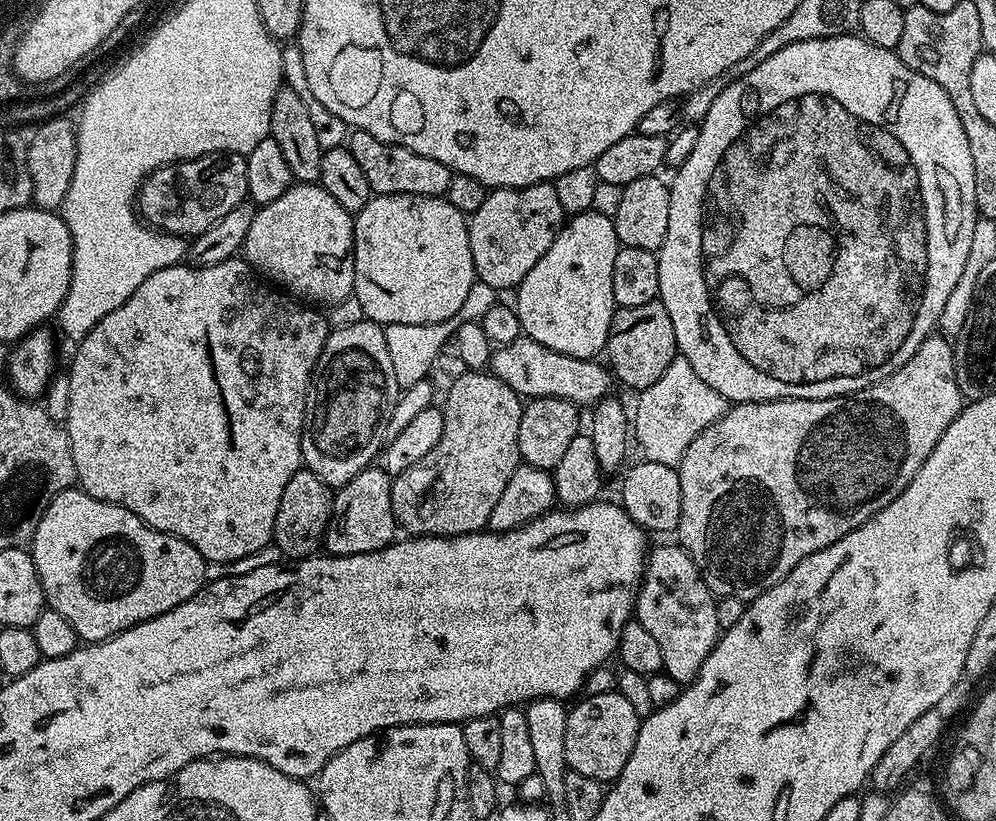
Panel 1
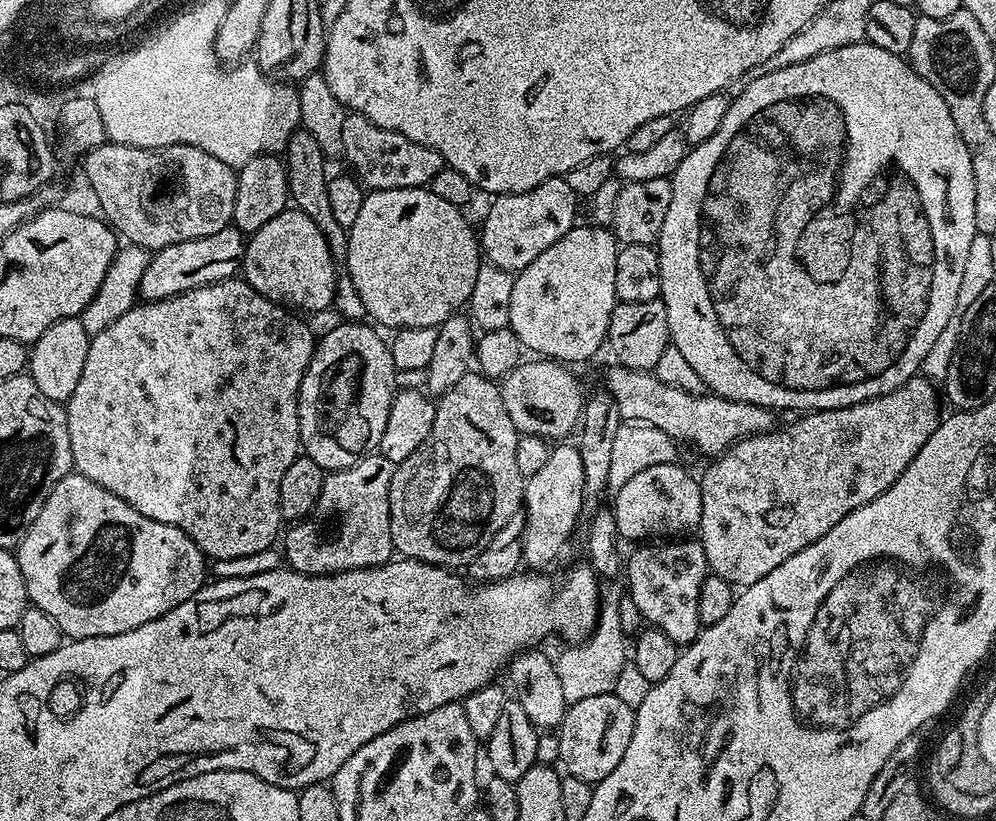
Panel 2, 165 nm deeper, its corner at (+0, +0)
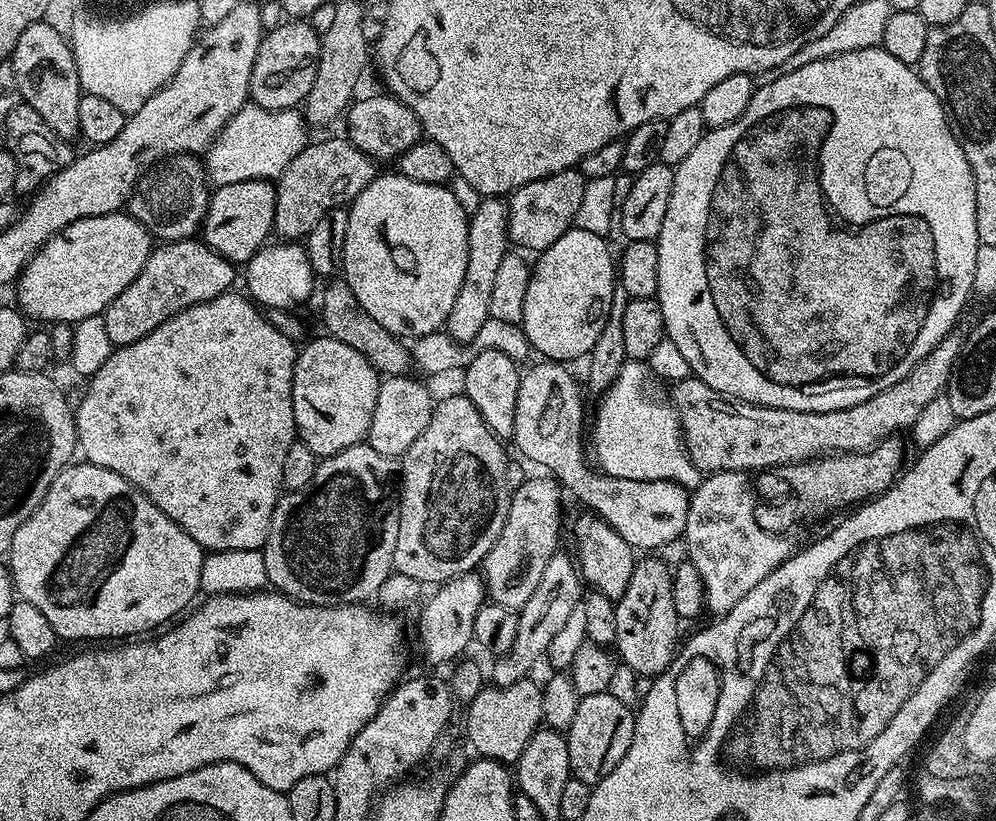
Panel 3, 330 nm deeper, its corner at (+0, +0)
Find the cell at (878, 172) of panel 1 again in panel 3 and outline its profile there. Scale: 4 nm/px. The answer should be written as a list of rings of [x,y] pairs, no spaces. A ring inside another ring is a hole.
[[[883,46],[854,50],[822,58],[818,62],[806,62],[806,66],[790,70],[790,74],[782,74],[782,78],[770,82],[770,86],[757,87],[756,93],[750,98],[750,106],[742,110],[742,118],[730,122],[730,126],[705,131],[702,142],[698,142],[698,146],[694,146],[694,150],[690,150],[690,154],[686,154],[686,158],[682,158],[682,162],[675,165],[674,190],[670,194],[670,206],[666,206],[666,222],[662,222],[662,230],[655,241],[658,250],[658,290],[655,299],[660,301],[667,339],[672,340],[674,346],[678,346],[686,362],[690,362],[692,375],[706,382],[706,386],[718,390],[723,396],[731,396],[733,400],[745,400],[747,404],[803,412],[842,410],[846,406],[866,402],[866,398],[878,394],[878,390],[886,390],[886,386],[894,386],[894,382],[910,374],[910,370],[914,370],[914,366],[918,366],[918,362],[922,362],[922,358],[926,358],[926,354],[930,354],[934,346],[942,342],[946,333],[957,327],[956,319],[959,318],[968,296],[973,295],[974,268],[980,244],[978,222],[974,222],[974,174],[970,170],[970,162],[966,162],[966,154],[962,154],[962,146],[958,146],[950,130],[942,102],[936,97],[934,90],[926,86],[926,82],[913,65],[898,62],[898,58],[894,58],[894,54],[890,54]]]

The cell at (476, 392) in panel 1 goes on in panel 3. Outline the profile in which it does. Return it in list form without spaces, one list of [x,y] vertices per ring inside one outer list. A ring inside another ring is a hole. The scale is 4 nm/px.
[[[463,394],[457,396],[448,396],[445,400],[437,399],[435,401],[430,423],[426,425],[426,430],[418,434],[414,446],[405,452],[402,457],[402,471],[399,473],[400,482],[400,521],[398,522],[398,542],[394,542],[394,562],[393,569],[399,575],[406,578],[414,578],[421,586],[439,586],[445,584],[447,580],[452,580],[455,576],[461,576],[464,572],[471,572],[477,566],[483,565],[484,555],[494,546],[498,534],[502,534],[502,526],[506,522],[508,513],[508,501],[510,499],[510,490],[506,486],[506,466],[508,465],[509,453],[504,453],[501,437],[492,433],[492,427],[478,414],[478,406],[470,402],[470,398]]]

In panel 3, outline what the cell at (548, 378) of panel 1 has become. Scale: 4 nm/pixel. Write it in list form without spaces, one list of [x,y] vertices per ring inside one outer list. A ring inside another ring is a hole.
[[[953,330],[946,333],[942,338],[942,342],[938,342],[938,346],[934,346],[934,350],[930,354],[926,354],[926,358],[922,358],[922,362],[918,362],[918,366],[914,366],[914,370],[910,370],[910,374],[906,374],[898,382],[894,382],[894,386],[886,386],[886,390],[878,390],[878,394],[874,394],[870,398],[866,398],[866,402],[858,402],[854,406],[846,406],[842,410],[830,410],[829,412],[803,412],[802,410],[786,410],[785,408],[771,408],[770,406],[762,406],[761,404],[747,404],[745,400],[733,400],[731,396],[723,396],[718,390],[714,390],[710,386],[706,386],[706,382],[702,382],[697,376],[687,376],[684,380],[675,381],[676,388],[670,394],[671,403],[676,409],[676,417],[680,423],[680,434],[684,438],[684,449],[688,451],[690,462],[694,462],[694,466],[701,474],[711,474],[714,472],[746,472],[749,474],[759,474],[769,468],[781,468],[784,464],[801,464],[804,460],[815,460],[829,454],[839,454],[842,452],[867,452],[876,444],[880,444],[883,440],[895,437],[900,431],[911,429],[915,420],[918,418],[922,410],[925,410],[931,400],[938,398],[948,386],[948,379],[952,373],[952,368],[956,364],[957,358],[964,345],[965,333],[960,330]]]

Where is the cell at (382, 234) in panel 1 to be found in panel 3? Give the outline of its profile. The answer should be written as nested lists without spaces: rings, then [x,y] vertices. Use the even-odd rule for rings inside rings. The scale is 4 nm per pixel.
[[[377,174],[362,190],[356,195],[348,208],[348,225],[346,226],[346,246],[344,247],[344,259],[342,261],[342,279],[348,283],[350,290],[354,290],[354,298],[362,302],[362,310],[378,322],[388,332],[397,338],[415,338],[425,336],[431,332],[441,331],[447,322],[447,314],[454,303],[454,298],[461,289],[462,280],[465,277],[467,264],[467,232],[469,215],[464,213],[458,204],[451,187],[443,184],[431,184],[430,182],[414,182],[414,178],[406,178],[399,174],[384,176]]]

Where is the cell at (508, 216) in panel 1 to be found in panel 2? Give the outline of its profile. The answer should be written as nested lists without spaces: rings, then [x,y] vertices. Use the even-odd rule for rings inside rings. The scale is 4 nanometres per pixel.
[[[552,176],[546,182],[526,190],[522,194],[497,196],[491,201],[484,225],[479,225],[478,239],[482,256],[487,263],[513,274],[522,271],[542,250],[550,250],[562,234],[569,232],[577,223],[578,198],[570,190],[570,182],[562,176]]]

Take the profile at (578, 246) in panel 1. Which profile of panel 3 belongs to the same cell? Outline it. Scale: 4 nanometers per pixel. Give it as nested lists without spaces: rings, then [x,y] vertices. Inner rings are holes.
[[[573,226],[554,246],[535,257],[520,324],[531,351],[541,352],[545,361],[583,361],[594,350],[618,286],[618,268],[607,242],[603,236]]]

